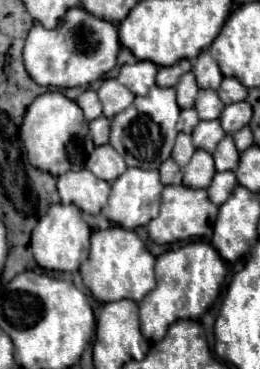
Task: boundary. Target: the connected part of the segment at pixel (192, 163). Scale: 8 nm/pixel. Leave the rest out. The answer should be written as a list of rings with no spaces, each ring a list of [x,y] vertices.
[[[195,150],[195,156],[183,168],[183,184],[189,188],[209,188],[213,174],[215,166],[211,154],[207,150]]]

